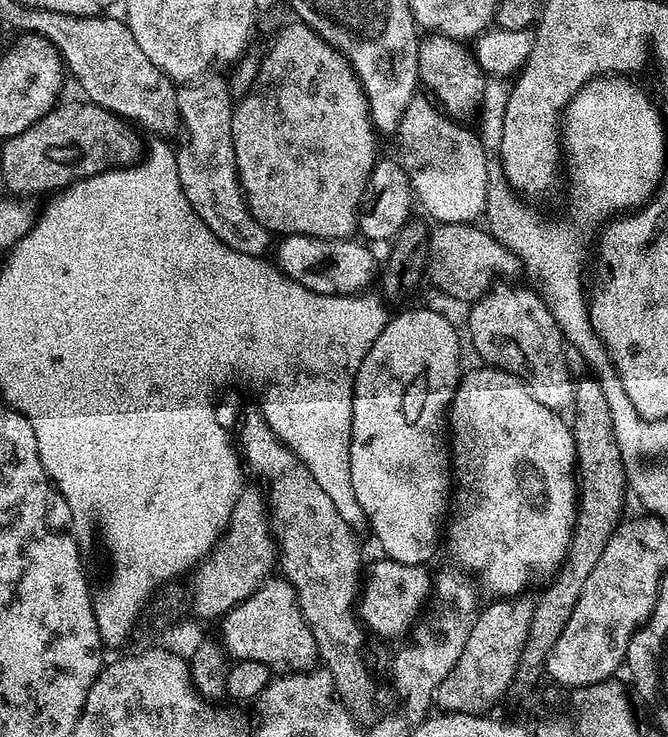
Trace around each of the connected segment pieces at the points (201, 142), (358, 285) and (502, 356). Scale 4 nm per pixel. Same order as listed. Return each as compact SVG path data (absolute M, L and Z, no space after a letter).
M205 77L199 81L181 85L176 91L178 117L182 130L186 132L186 140L182 146L177 147L176 162L179 178L179 186L190 202L191 208L207 228L215 234L224 245L238 250L242 254L263 257L268 246L271 247L271 233L248 211L247 200L240 188L240 180L237 178L236 159L234 158L233 134L232 134L232 96L227 86L227 81L222 77Z
M286 236L279 242L281 244L276 244L274 248L276 267L282 275L289 276L311 292L327 296L354 296L367 289L364 287L371 282L376 272L376 260L368 249L371 247L356 238L327 240L313 236Z
M493 287L484 293L479 300L471 305L468 312L468 336L472 339L472 348L481 356L485 365L499 368L501 372L508 372L517 376L522 384L528 388L529 394L542 406L564 414L571 409L574 402L574 376L568 373L568 356L564 335L560 333L558 322L554 314L544 303L544 297L539 291L530 292L526 288Z

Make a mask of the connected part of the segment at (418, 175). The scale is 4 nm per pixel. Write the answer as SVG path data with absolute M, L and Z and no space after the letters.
M427 95L424 96L412 97L394 133L394 139L400 143L398 160L408 175L408 186L415 203L421 204L433 216L433 221L442 224L479 221L486 206L489 153L471 127L463 128L447 120L443 116L445 113Z

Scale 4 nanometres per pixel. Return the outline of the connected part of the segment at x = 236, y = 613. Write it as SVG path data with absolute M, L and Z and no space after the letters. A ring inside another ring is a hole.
M265 580L254 594L250 594L250 598L235 604L219 624L219 643L233 661L262 662L280 674L302 672L317 663L316 639L304 621L300 604L296 601L296 591L289 580Z

